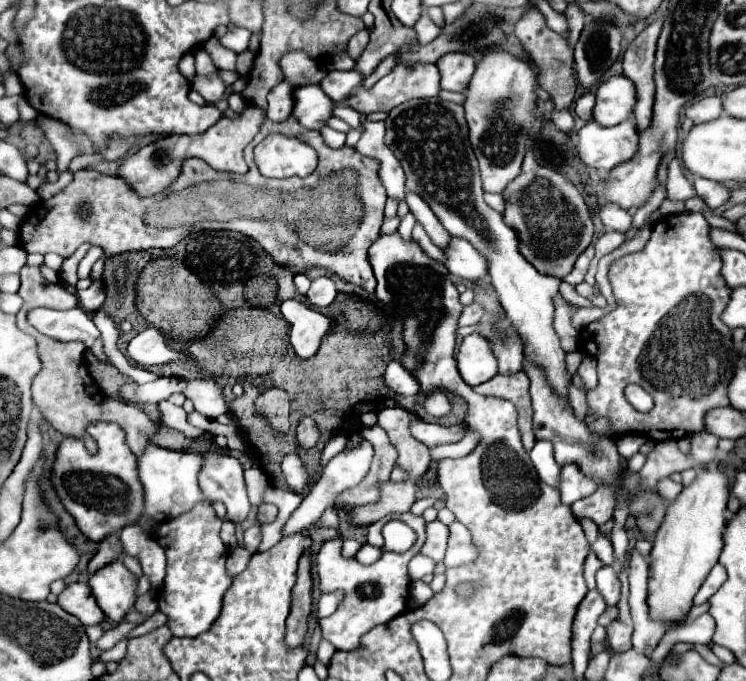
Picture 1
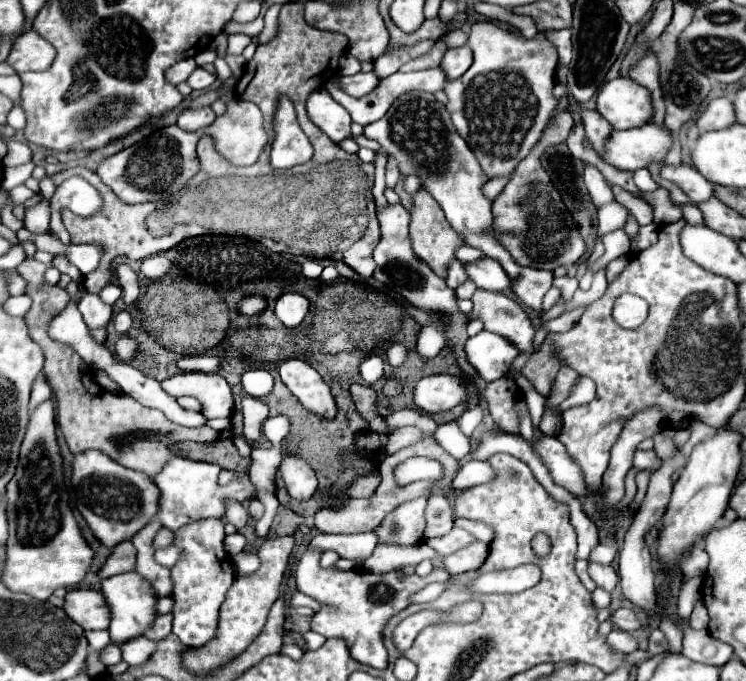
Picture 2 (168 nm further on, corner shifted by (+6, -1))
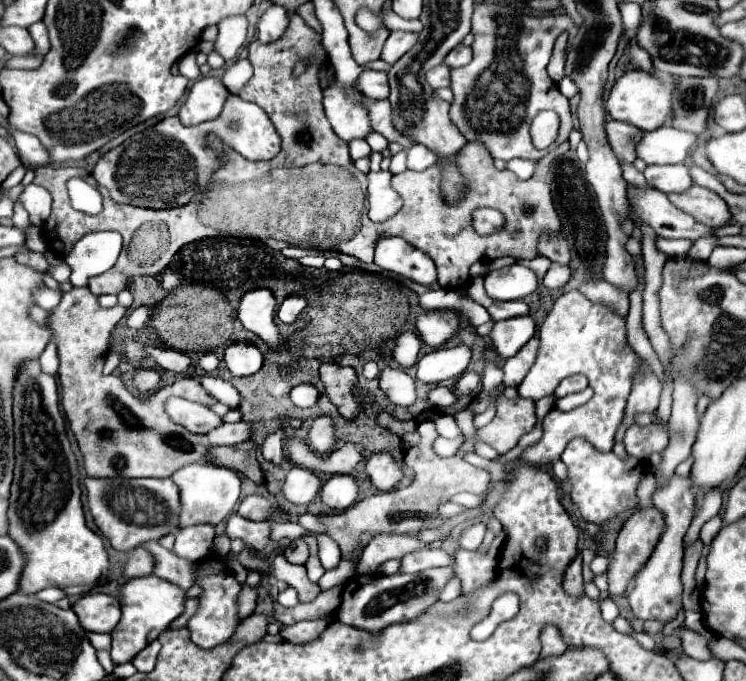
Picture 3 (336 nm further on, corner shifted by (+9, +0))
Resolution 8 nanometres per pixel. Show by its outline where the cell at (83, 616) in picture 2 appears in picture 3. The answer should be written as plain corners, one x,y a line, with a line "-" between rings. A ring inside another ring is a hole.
102,592
84,594
72,604
72,610
86,632
110,632
120,620
118,598

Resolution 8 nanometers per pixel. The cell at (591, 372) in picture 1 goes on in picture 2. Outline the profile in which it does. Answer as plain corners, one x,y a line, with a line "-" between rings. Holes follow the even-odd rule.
581,377
579,383
575,385
571,397
559,405
559,411
567,411
571,407
587,405
587,403
593,401
593,397
595,397
595,383
591,379
587,379
587,377

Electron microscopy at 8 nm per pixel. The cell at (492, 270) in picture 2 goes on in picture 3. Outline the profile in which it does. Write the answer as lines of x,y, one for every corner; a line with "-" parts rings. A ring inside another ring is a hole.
520,264
492,270
484,276
486,294
494,300
520,300
538,288
534,272

